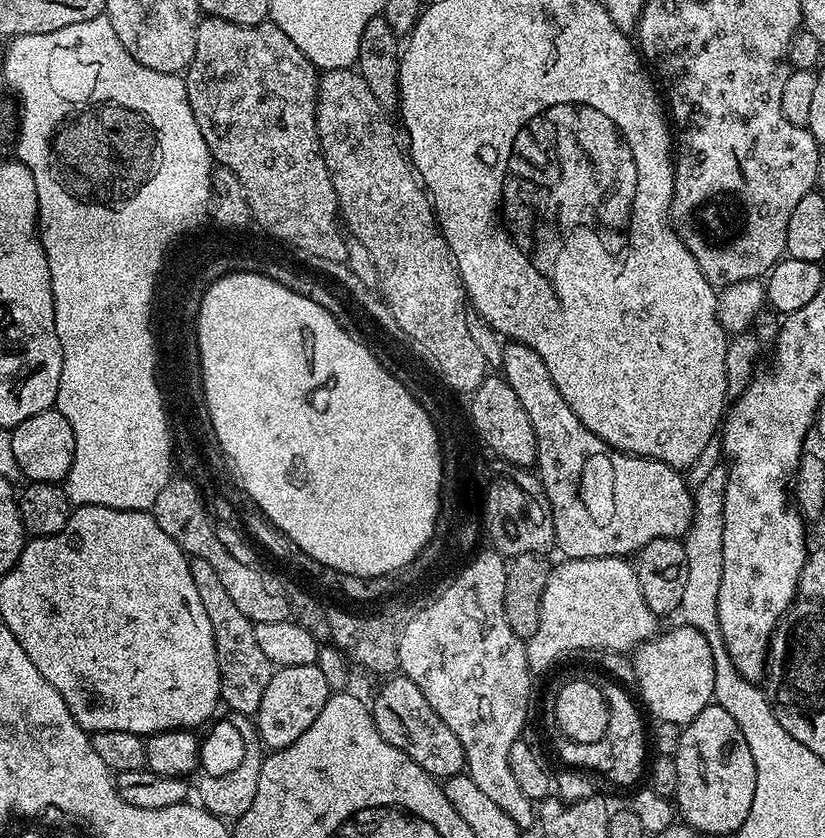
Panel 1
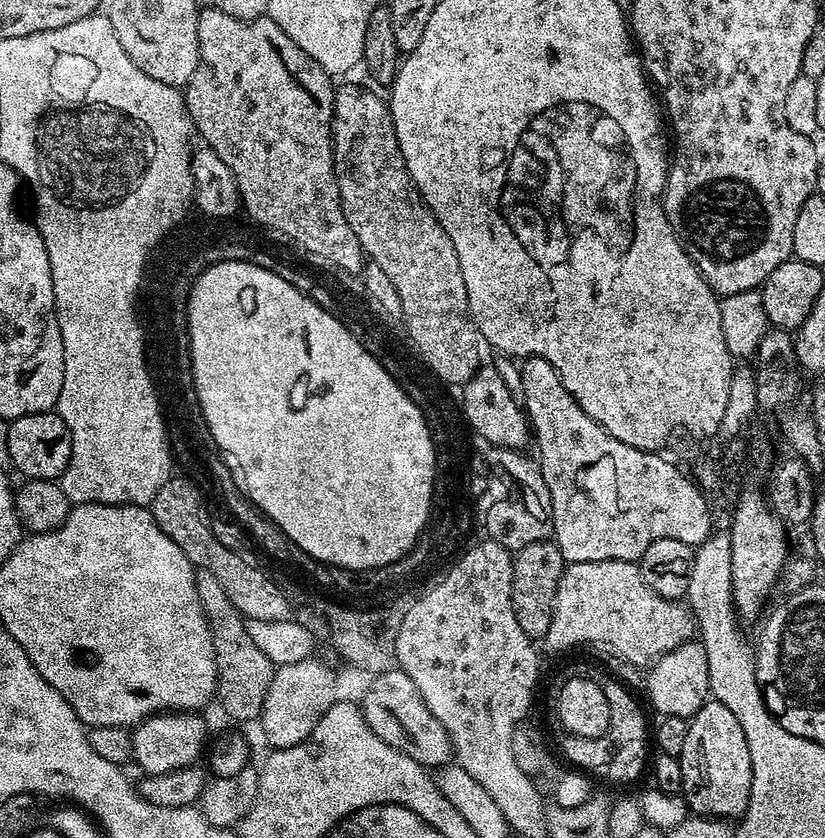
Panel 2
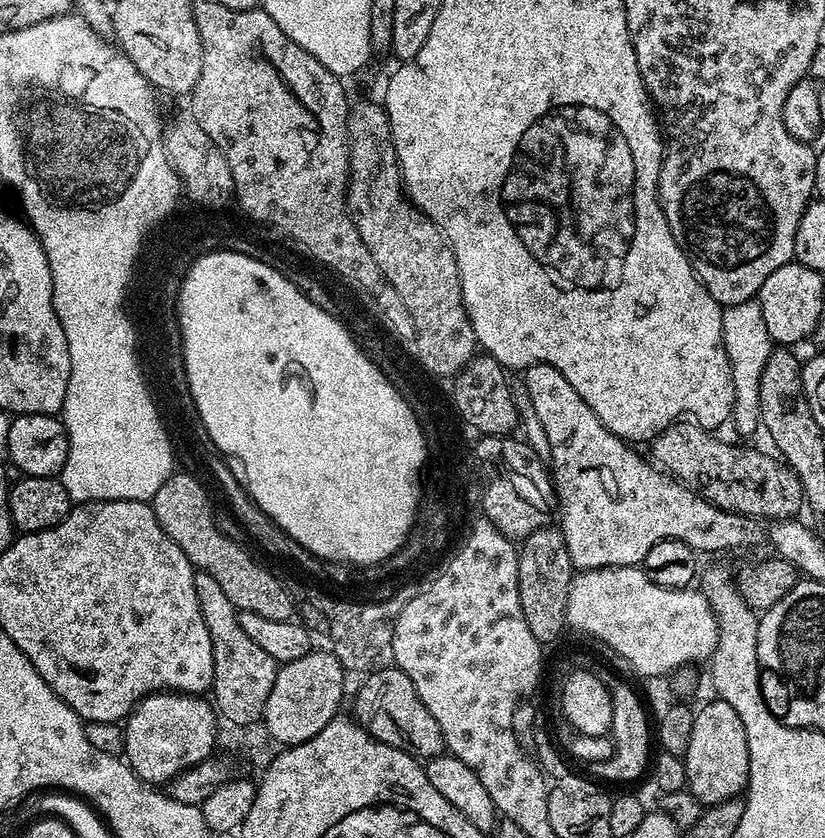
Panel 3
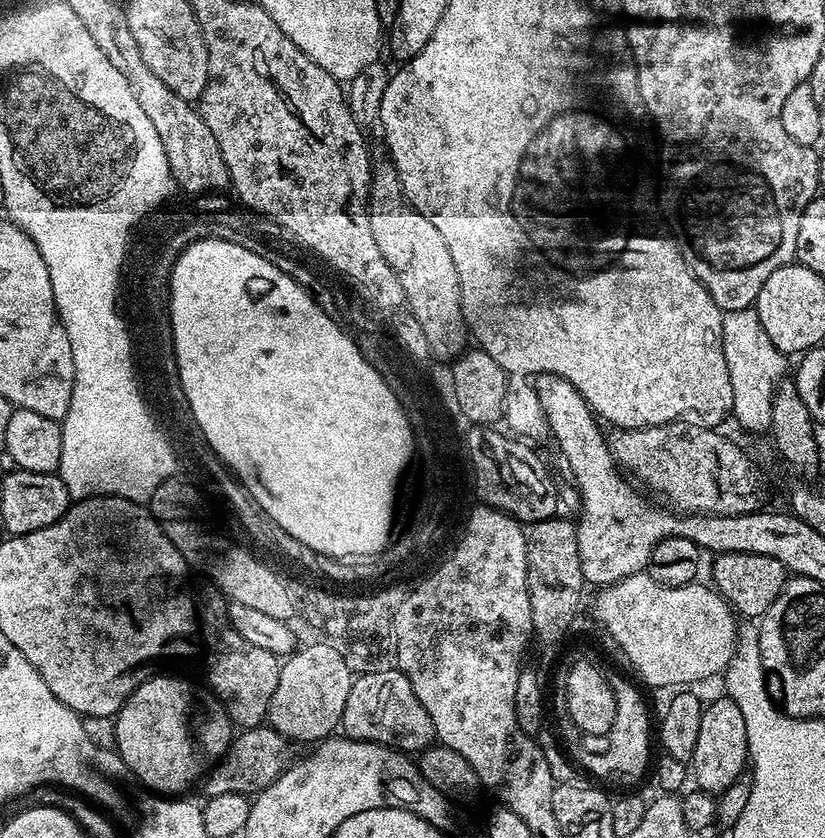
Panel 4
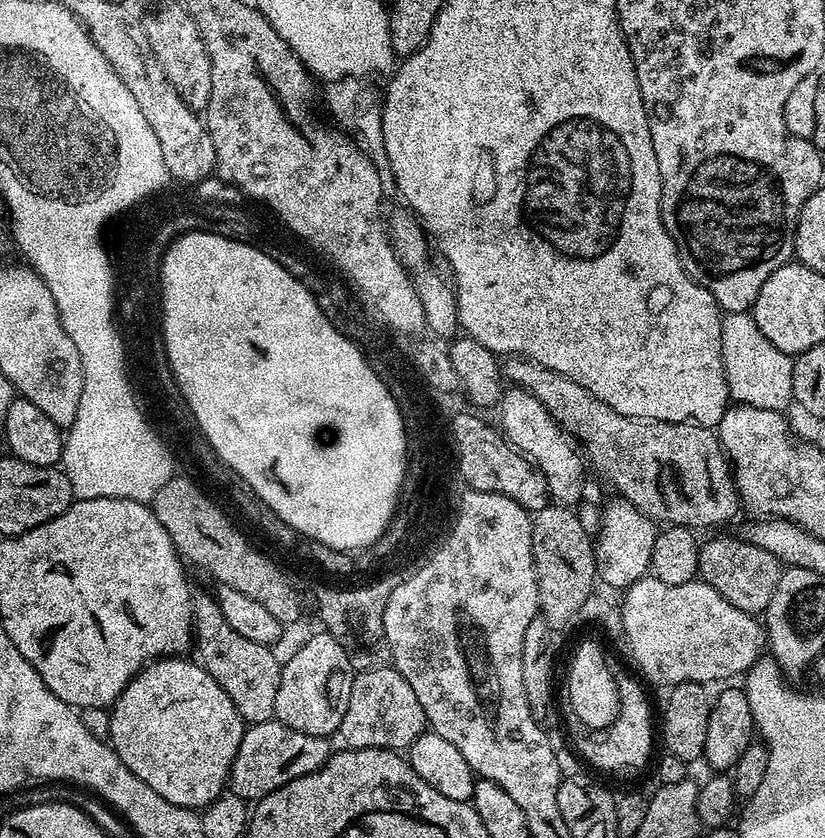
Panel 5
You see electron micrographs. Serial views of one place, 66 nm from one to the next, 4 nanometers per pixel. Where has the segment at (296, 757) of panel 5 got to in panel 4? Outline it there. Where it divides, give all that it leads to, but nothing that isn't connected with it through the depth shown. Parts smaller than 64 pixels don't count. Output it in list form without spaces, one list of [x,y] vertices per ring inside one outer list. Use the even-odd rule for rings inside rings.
[[[267,726],[259,728],[243,729],[233,739],[228,753],[223,756],[220,763],[203,777],[205,797],[217,796],[218,794],[242,794],[251,797],[253,794],[268,788],[280,777],[288,765],[294,759],[293,741],[288,740],[282,734],[278,734]]]

